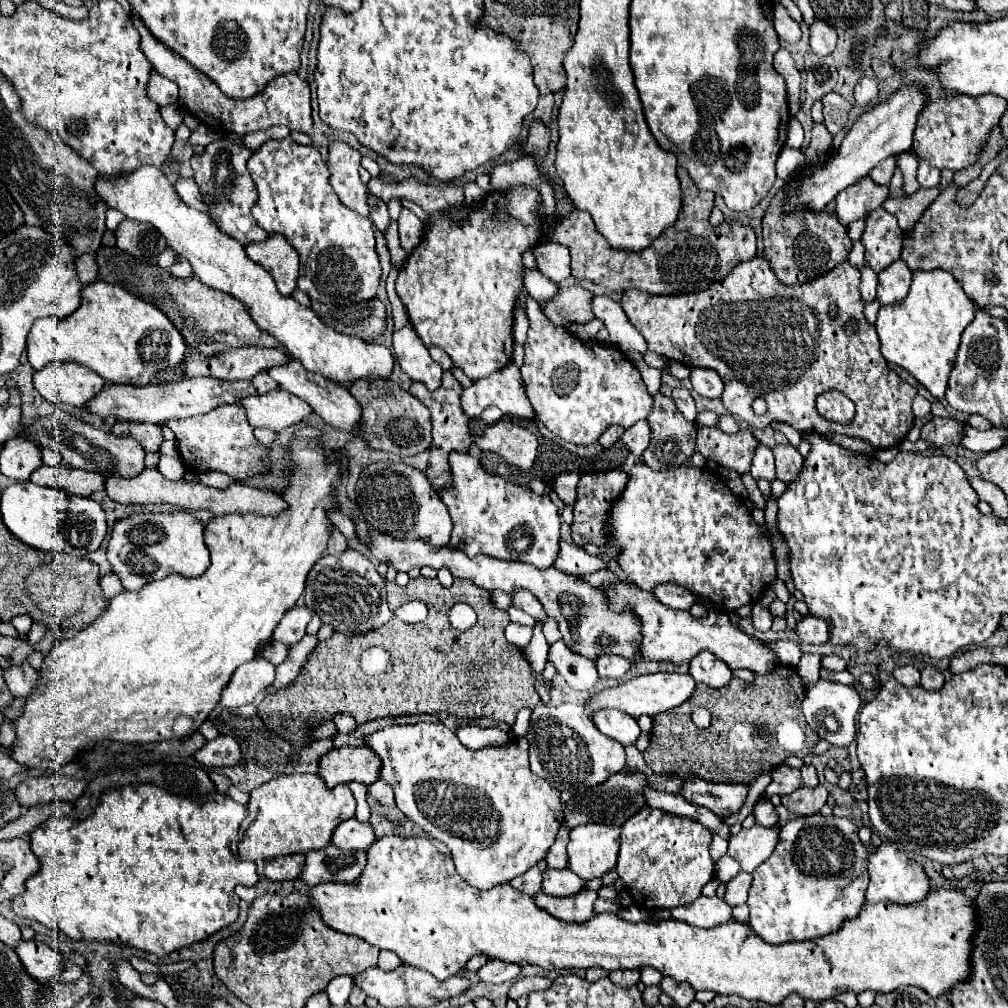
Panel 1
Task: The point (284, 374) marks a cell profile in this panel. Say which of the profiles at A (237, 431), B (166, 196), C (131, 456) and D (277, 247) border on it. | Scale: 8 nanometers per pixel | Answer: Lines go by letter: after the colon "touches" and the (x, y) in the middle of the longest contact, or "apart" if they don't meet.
A: apart
B: touches (314, 371)
C: apart
D: apart

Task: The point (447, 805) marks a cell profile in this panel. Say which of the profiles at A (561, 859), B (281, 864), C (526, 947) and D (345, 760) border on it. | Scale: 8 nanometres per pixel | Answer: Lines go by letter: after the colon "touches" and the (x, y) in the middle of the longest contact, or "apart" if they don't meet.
A: touches (554, 841)
B: apart
C: touches (469, 883)
D: touches (378, 756)

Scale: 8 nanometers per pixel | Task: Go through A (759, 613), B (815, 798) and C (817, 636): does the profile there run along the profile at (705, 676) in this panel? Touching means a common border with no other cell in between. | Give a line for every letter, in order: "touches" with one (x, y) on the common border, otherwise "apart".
A: apart
B: apart
C: apart

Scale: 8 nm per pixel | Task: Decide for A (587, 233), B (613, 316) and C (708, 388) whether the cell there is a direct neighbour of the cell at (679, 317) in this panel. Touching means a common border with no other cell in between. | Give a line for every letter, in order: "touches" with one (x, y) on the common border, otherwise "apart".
A: touches (668, 294)
B: touches (633, 324)
C: touches (716, 372)

